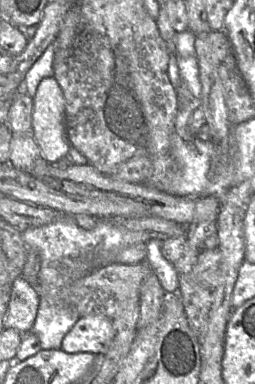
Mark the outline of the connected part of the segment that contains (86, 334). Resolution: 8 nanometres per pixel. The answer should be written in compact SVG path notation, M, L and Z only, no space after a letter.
M97 315L83 316L65 335L60 349L66 353L105 354L114 337L115 330L109 319Z

